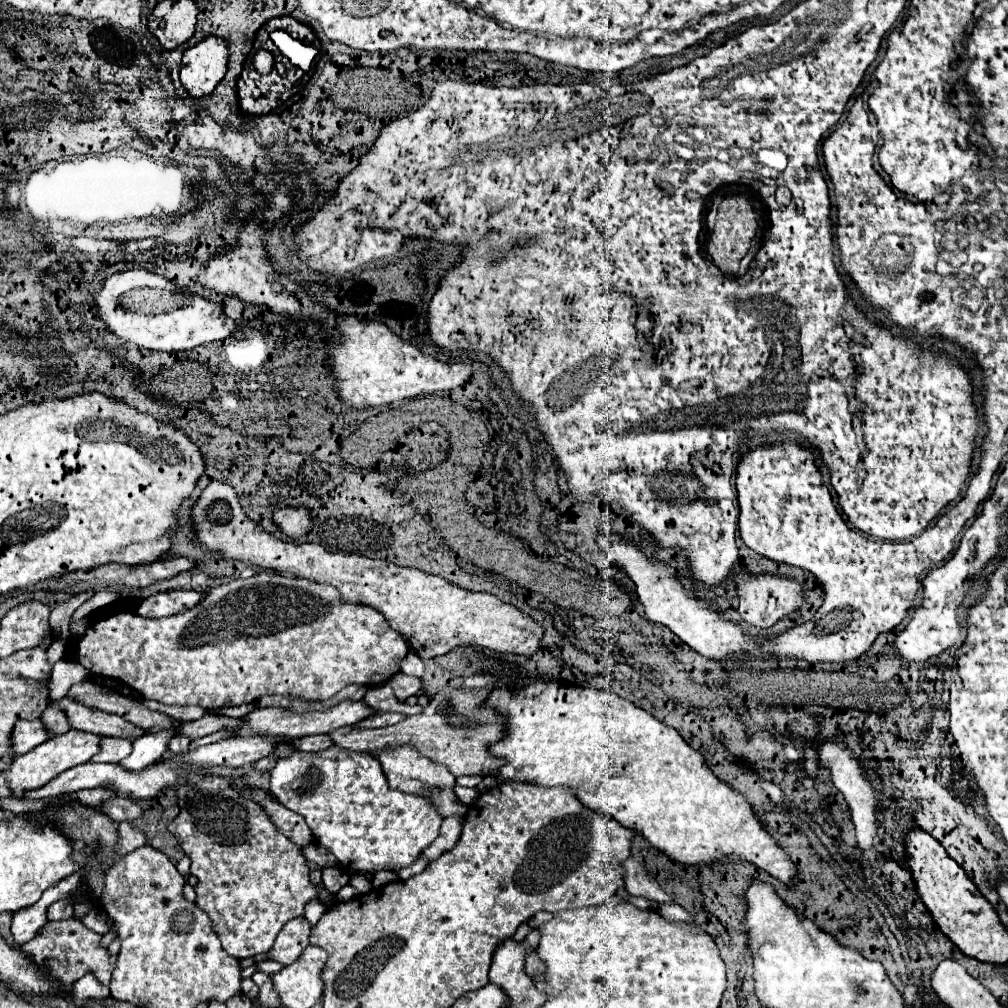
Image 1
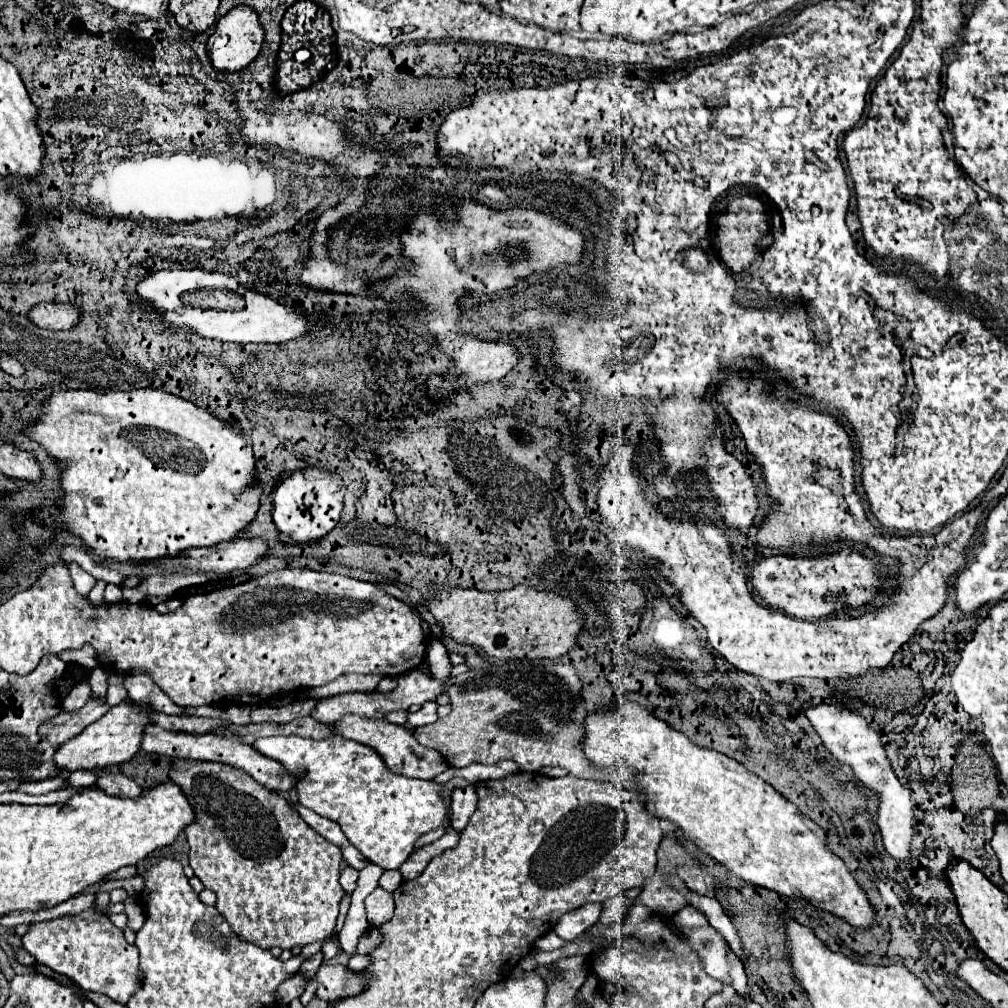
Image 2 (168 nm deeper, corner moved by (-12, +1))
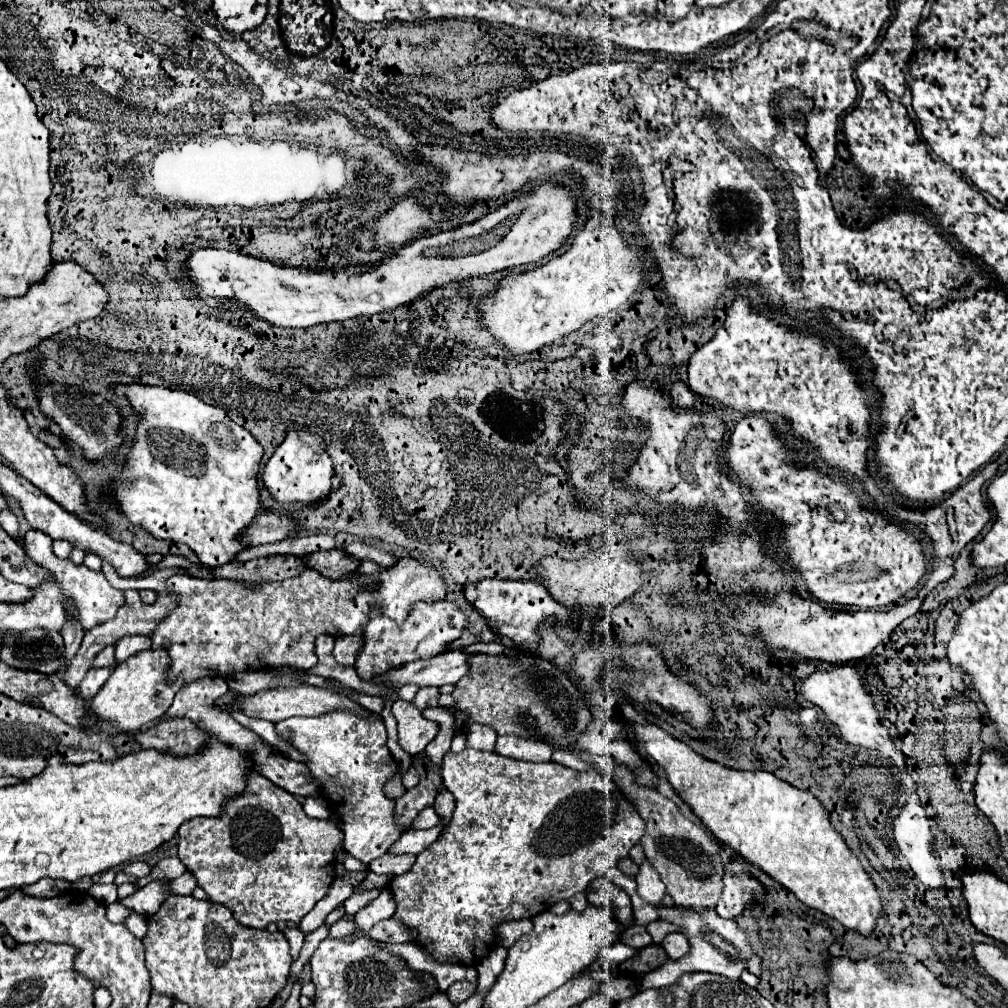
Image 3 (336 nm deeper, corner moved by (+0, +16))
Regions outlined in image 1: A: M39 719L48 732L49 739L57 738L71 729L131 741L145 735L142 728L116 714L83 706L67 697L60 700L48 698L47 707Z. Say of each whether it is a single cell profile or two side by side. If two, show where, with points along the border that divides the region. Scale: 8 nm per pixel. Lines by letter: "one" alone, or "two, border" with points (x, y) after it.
A: two, border (47, 705), (57, 705), (65, 714), (71, 728)

